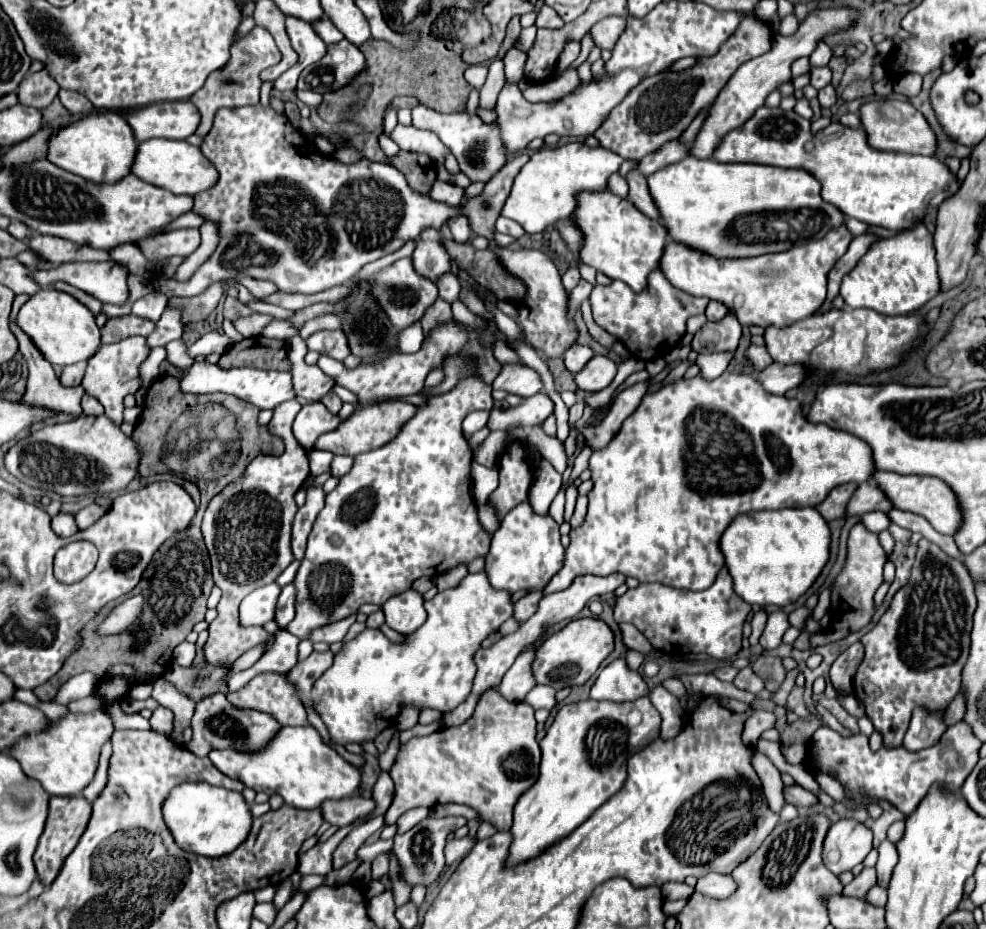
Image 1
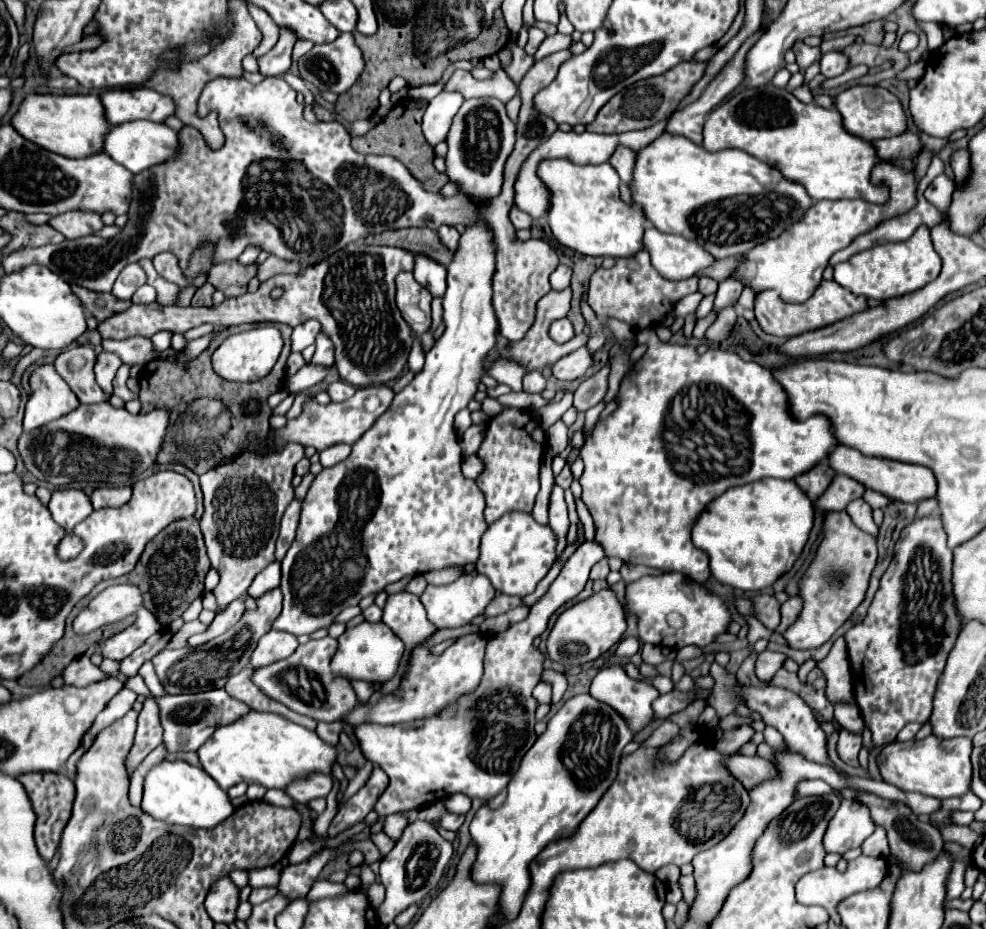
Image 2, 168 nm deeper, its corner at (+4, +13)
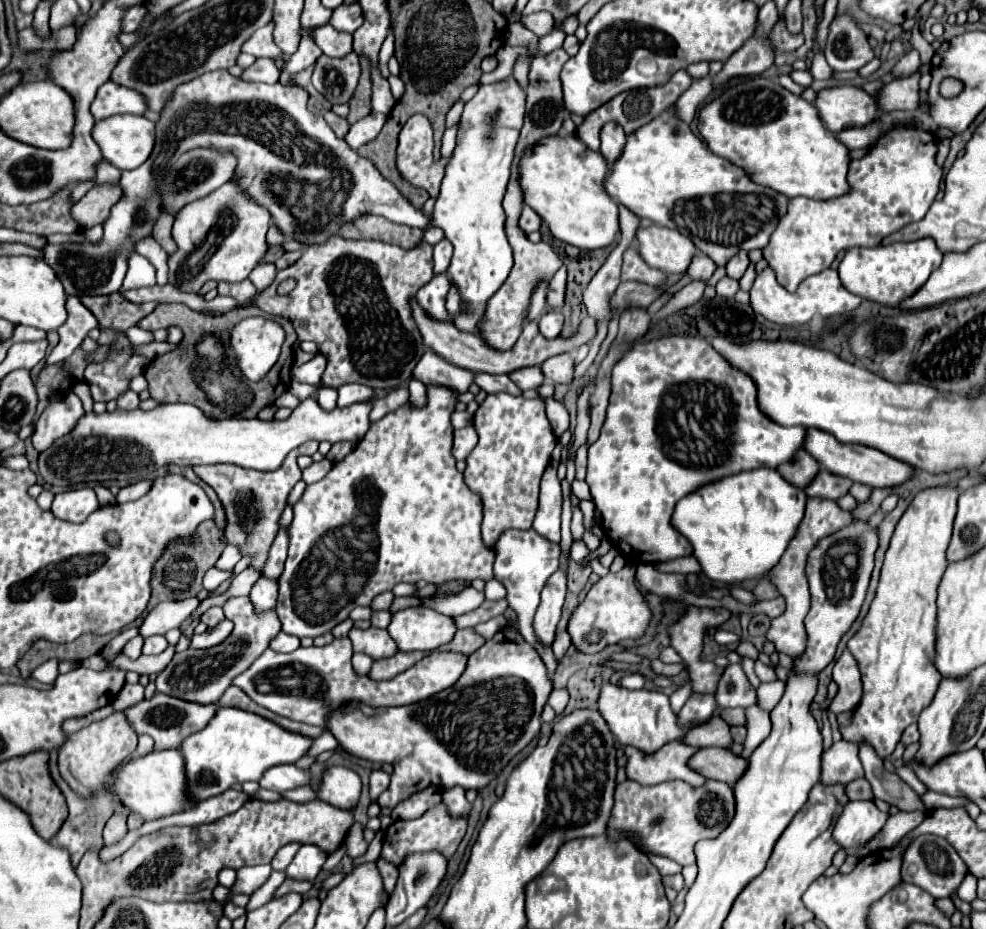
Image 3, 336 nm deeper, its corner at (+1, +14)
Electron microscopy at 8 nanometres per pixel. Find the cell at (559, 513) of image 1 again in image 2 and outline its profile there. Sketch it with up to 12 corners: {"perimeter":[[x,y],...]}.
{"perimeter":[[554,485],[548,525],[558,537],[560,555],[566,547],[568,511],[564,489]]}

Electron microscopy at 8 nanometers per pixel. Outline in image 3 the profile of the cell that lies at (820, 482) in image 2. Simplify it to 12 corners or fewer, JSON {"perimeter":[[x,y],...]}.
{"perimeter":[[805,450],[777,472],[793,486],[805,488],[819,464]]}

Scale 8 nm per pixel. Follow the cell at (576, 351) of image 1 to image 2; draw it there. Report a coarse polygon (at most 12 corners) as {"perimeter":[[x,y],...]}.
{"perimeter":[[558,319],[550,327],[556,343],[568,343],[574,327],[568,319]]}

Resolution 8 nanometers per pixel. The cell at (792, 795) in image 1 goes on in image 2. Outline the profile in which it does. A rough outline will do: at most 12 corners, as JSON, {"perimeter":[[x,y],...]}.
{"perimeter":[[732,755],[728,769],[746,789],[780,777],[762,757]]}

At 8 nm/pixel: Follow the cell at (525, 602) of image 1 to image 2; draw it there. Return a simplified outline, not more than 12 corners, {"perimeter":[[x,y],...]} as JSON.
{"perimeter":[[504,593],[492,599],[486,607],[486,617],[518,607],[522,597],[508,597]]}

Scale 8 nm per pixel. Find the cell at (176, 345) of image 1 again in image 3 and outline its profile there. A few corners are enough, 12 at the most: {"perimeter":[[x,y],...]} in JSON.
{"perimeter":[[137,326],[127,328],[125,334],[133,344],[153,342],[151,332]]}

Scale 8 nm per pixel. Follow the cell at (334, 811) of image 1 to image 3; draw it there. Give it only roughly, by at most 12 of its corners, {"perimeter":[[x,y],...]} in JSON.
{"perimeter":[[293,764],[269,768],[261,788],[285,792],[311,784],[309,770]]}

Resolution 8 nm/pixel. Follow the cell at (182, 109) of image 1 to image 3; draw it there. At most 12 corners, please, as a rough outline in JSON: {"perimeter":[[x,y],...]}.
{"perimeter":[[107,80],[91,104],[95,120],[143,114],[143,94]]}

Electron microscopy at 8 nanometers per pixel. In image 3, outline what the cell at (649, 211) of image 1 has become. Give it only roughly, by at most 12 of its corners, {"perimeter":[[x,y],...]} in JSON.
{"perimeter":[[615,122],[601,132],[601,154],[613,164],[623,152],[625,132]]}

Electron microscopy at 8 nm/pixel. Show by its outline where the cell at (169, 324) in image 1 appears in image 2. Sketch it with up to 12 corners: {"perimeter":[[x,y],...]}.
{"perimeter":[[112,351],[96,357],[94,373],[100,387],[112,395],[112,379],[122,359]]}

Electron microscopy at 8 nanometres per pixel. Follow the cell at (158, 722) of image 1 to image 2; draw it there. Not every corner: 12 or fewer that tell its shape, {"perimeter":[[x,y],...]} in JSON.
{"perimeter":[[146,699],[138,731],[130,769],[162,743],[158,705]]}

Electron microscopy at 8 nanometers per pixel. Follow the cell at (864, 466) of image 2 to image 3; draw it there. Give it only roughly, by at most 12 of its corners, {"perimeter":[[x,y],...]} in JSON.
{"perimeter":[[807,430],[807,450],[831,474],[899,486],[909,464],[863,444]]}

